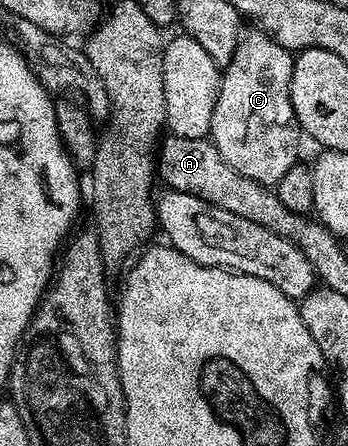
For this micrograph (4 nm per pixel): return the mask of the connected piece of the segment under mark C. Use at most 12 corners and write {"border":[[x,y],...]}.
{"border":[[245,33],[223,67],[210,141],[275,188],[302,139],[294,54]]}

